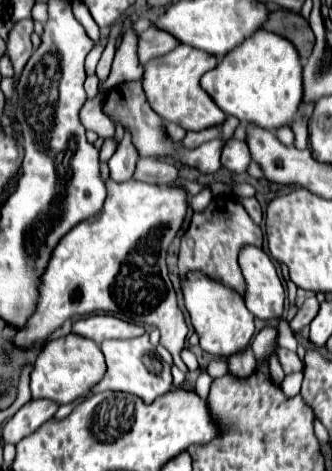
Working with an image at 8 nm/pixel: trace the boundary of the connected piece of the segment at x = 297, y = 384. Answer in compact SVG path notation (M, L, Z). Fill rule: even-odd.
M299 372L299 374L289 374L289 376L285 376L285 380L281 382L283 392L285 392L287 396L297 396L299 390L301 390L301 382L303 382L303 374L301 374L301 372Z

